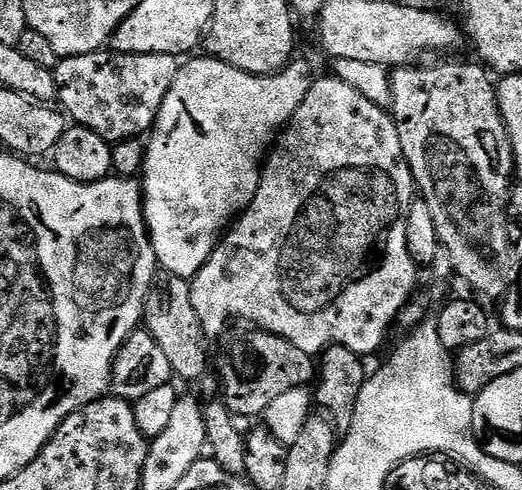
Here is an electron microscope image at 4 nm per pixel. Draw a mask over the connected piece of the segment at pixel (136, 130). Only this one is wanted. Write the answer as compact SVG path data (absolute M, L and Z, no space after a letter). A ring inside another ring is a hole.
M101 51L61 57L54 70L56 101L75 124L94 131L94 135L102 135L110 143L140 139L151 134L166 91L170 91L170 83L174 83L180 66L177 58L165 53Z

